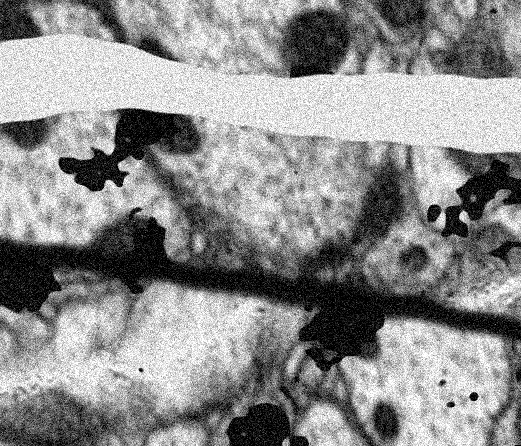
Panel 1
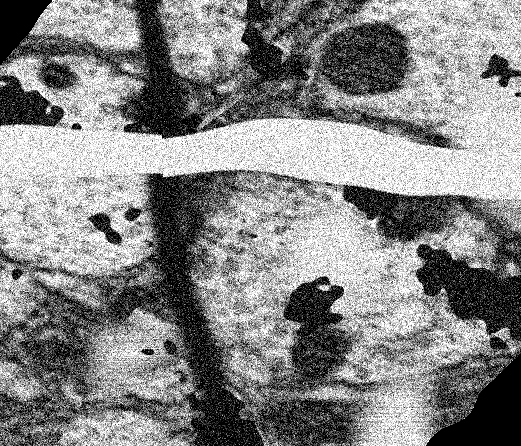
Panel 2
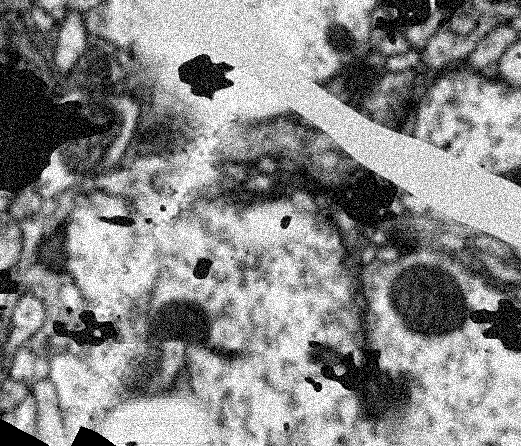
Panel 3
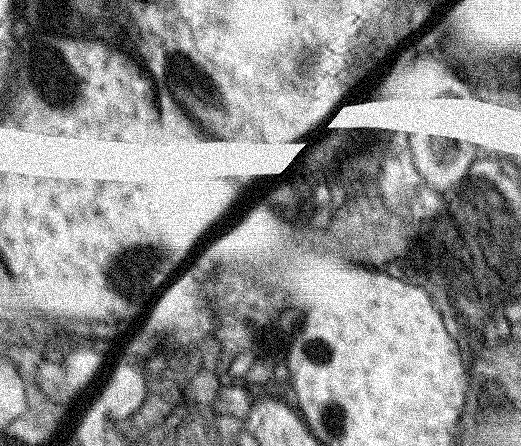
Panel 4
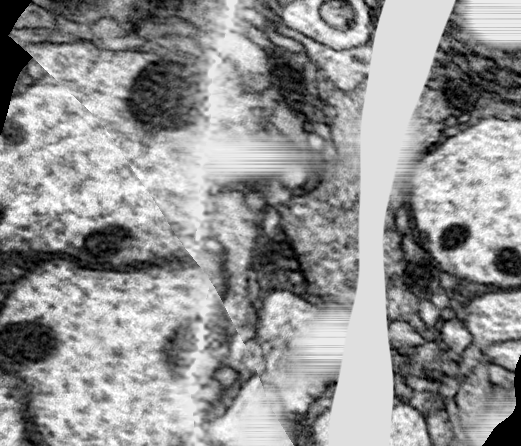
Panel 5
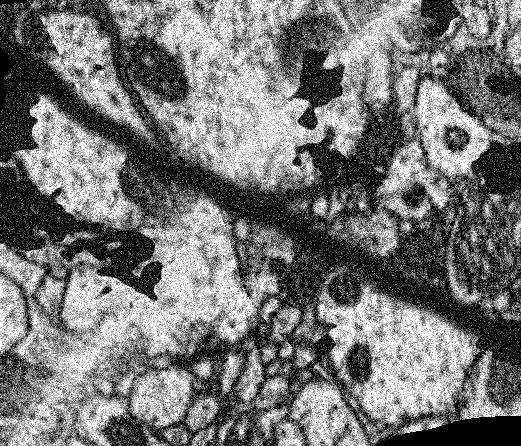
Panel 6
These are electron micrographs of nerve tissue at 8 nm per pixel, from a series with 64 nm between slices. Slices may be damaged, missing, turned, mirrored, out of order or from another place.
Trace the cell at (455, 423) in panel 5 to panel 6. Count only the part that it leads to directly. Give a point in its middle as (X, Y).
(234, 362)

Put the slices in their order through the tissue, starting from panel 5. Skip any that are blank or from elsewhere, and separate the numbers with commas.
5, 4, 6, 1, 3, 2

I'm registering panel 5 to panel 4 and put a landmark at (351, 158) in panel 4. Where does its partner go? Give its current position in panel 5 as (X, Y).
(304, 101)

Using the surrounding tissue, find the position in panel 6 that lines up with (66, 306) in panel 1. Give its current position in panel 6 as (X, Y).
(78, 269)

